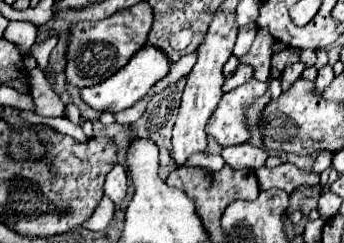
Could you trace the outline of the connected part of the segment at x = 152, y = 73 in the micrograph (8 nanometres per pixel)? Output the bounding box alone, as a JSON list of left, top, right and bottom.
[81,45,169,113]

